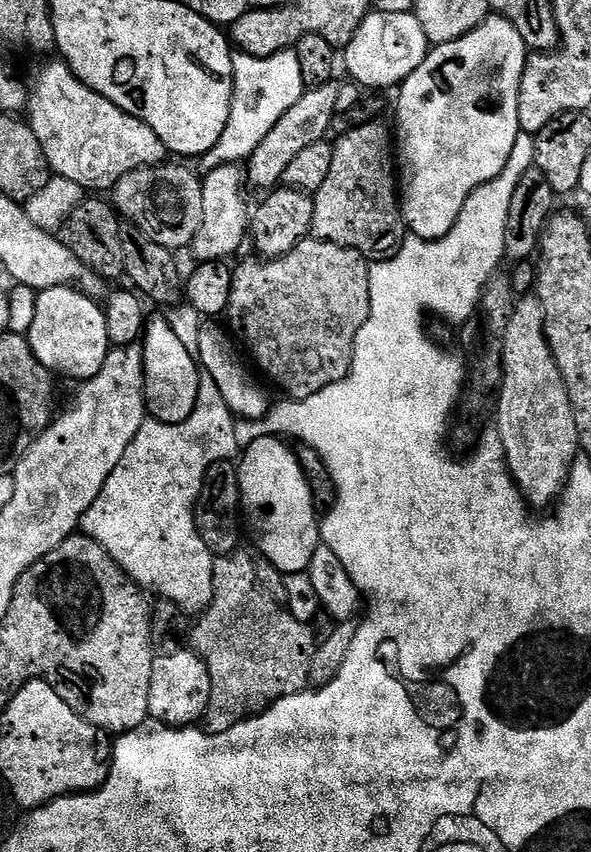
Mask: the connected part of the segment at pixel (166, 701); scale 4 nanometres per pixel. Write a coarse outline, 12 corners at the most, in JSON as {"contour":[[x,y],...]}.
{"contour":[[185,648],[157,655],[148,715],[169,728],[199,725],[210,670]]}

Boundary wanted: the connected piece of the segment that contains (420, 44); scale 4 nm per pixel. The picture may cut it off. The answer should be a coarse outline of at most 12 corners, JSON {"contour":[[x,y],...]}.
{"contour":[[369,11],[343,49],[369,89],[403,84],[428,57],[412,12]]}

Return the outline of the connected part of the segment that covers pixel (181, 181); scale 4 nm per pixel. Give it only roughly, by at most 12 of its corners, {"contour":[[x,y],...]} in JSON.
{"contour":[[187,163],[148,164],[114,204],[154,242],[187,249],[204,227],[204,186]]}

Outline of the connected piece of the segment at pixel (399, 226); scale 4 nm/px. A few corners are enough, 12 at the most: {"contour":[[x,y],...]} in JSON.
{"contour":[[349,128],[311,235],[369,258],[406,239],[394,132]]}

